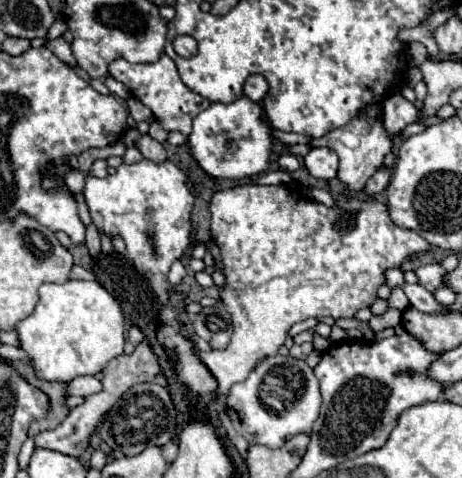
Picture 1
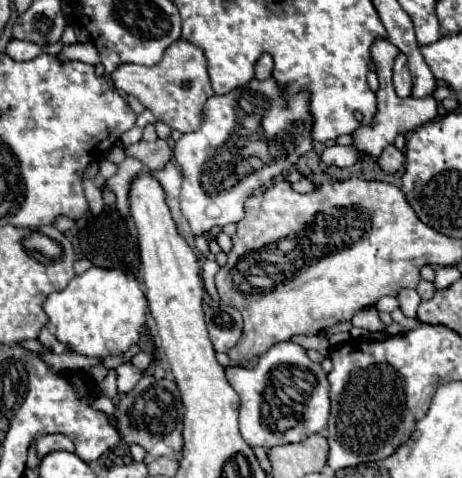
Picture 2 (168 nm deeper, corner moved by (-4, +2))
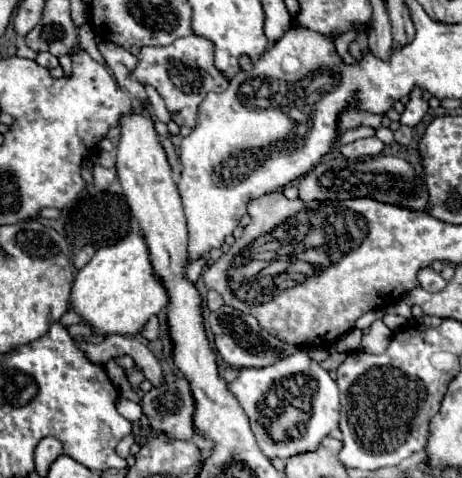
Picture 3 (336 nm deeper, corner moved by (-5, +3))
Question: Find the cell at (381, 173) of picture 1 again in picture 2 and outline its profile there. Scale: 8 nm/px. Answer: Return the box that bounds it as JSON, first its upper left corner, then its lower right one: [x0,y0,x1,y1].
[379,144,405,172]

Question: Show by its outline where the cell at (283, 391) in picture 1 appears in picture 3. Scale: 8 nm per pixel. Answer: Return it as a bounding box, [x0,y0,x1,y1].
[230,349,338,459]

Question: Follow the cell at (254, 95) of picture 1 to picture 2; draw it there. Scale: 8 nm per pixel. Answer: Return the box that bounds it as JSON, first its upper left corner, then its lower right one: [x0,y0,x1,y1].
[255,54,273,80]

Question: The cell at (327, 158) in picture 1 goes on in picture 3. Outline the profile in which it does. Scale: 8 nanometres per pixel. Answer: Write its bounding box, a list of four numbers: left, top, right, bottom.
[340,137,384,161]

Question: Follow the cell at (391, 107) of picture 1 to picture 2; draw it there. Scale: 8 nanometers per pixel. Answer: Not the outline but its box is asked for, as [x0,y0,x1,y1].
[393,52,411,98]

